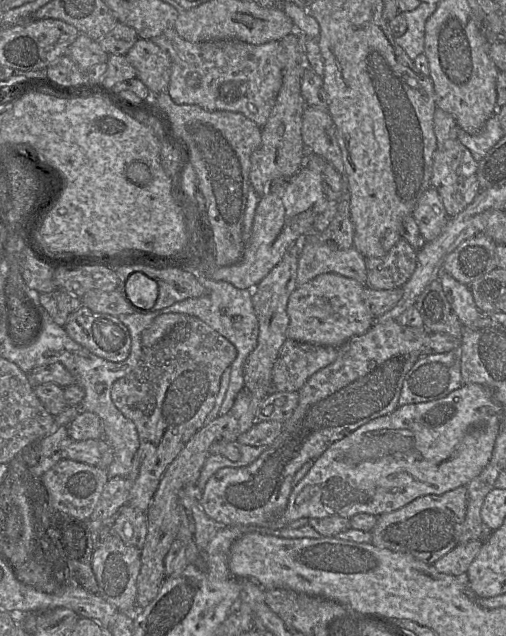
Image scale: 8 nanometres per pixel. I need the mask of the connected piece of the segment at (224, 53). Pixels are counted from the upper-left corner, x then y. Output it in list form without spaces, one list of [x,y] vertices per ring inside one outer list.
[[[175,28],[151,39],[170,57],[172,70],[167,92],[178,105],[197,105],[206,111],[243,114],[263,127],[282,86],[286,55],[280,41],[252,45],[238,40],[201,43],[181,38]]]

